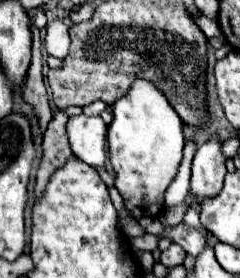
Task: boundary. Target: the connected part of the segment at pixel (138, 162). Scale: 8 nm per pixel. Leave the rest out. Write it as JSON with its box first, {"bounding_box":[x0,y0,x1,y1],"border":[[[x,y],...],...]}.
{"bounding_box":[108,80,182,220],"border":[[[136,80],[130,92],[112,106],[112,116],[112,124],[108,126],[108,158],[116,174],[114,186],[126,210],[136,220],[142,216],[160,216],[164,210],[164,192],[176,178],[182,160],[182,120],[166,96],[148,80]]]}

